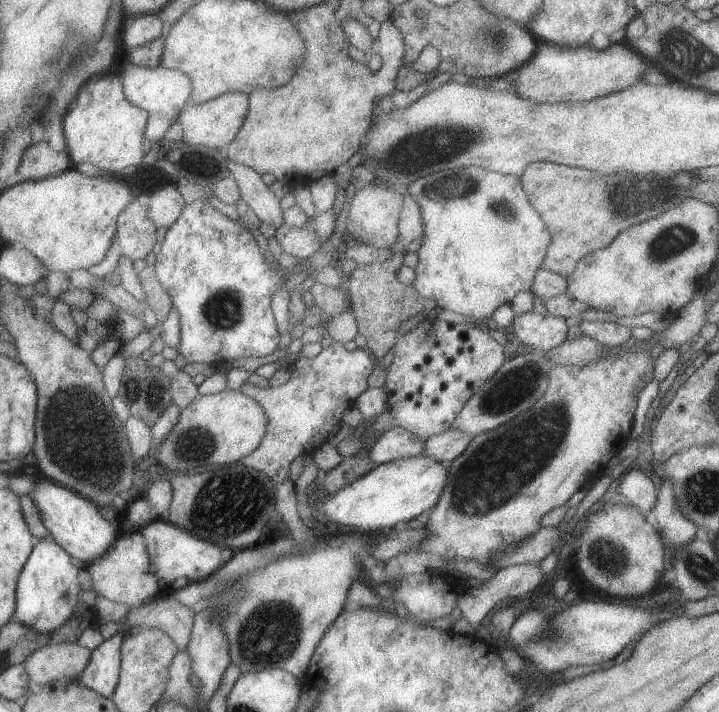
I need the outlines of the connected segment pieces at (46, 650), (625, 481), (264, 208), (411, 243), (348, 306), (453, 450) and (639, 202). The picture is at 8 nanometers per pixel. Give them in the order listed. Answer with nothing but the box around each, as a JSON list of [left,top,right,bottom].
[[25,642,94,686],[613,466,658,512],[228,158,285,228],[398,192,424,253],[310,282,353,320],[424,428,472,462],[520,162,702,277]]

